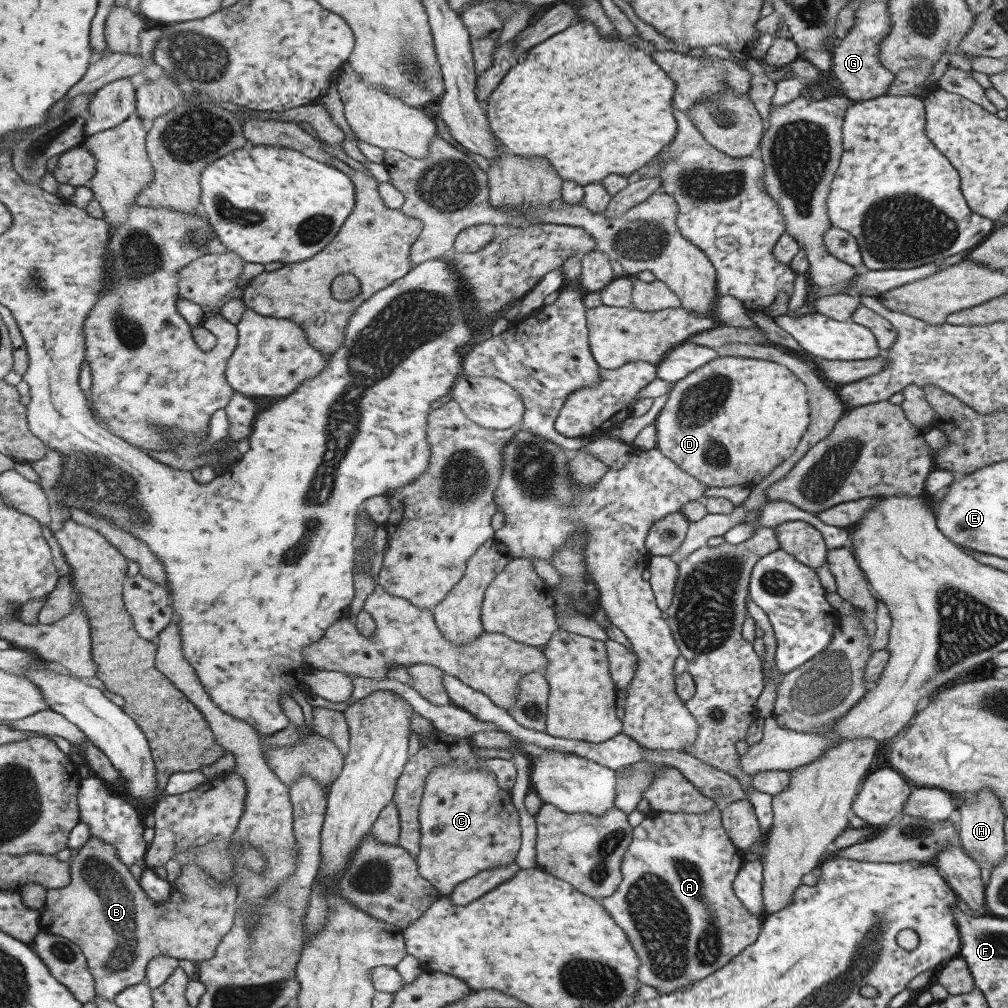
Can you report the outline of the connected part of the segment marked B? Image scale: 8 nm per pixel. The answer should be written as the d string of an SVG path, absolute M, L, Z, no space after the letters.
M91 836L87 842L79 849L78 855L71 861L71 874L72 881L69 886L59 889L48 889L46 893L45 906L41 909L41 930L46 931L49 934L57 934L69 938L75 944L81 947L81 950L85 953L88 958L88 963L90 966L90 971L97 976L95 984L95 1002L99 997L103 997L108 1001L113 1001L117 996L123 993L123 990L131 988L131 986L137 986L143 982L146 982L149 962L154 958L163 956L167 953L168 956L177 958L179 960L189 960L195 965L202 960L211 960L218 952L219 945L222 944L223 939L234 929L235 921L237 920L238 911L241 906L239 899L239 888L236 884L229 884L229 886L224 887L220 885L217 877L212 877L211 874L204 870L203 867L199 865L185 865L181 868L181 874L172 882L172 891L168 901L160 905L153 900L147 891L140 885L140 882L135 880L135 876L131 874L129 867L119 858L118 850L115 846L103 842L103 839L99 837Z

